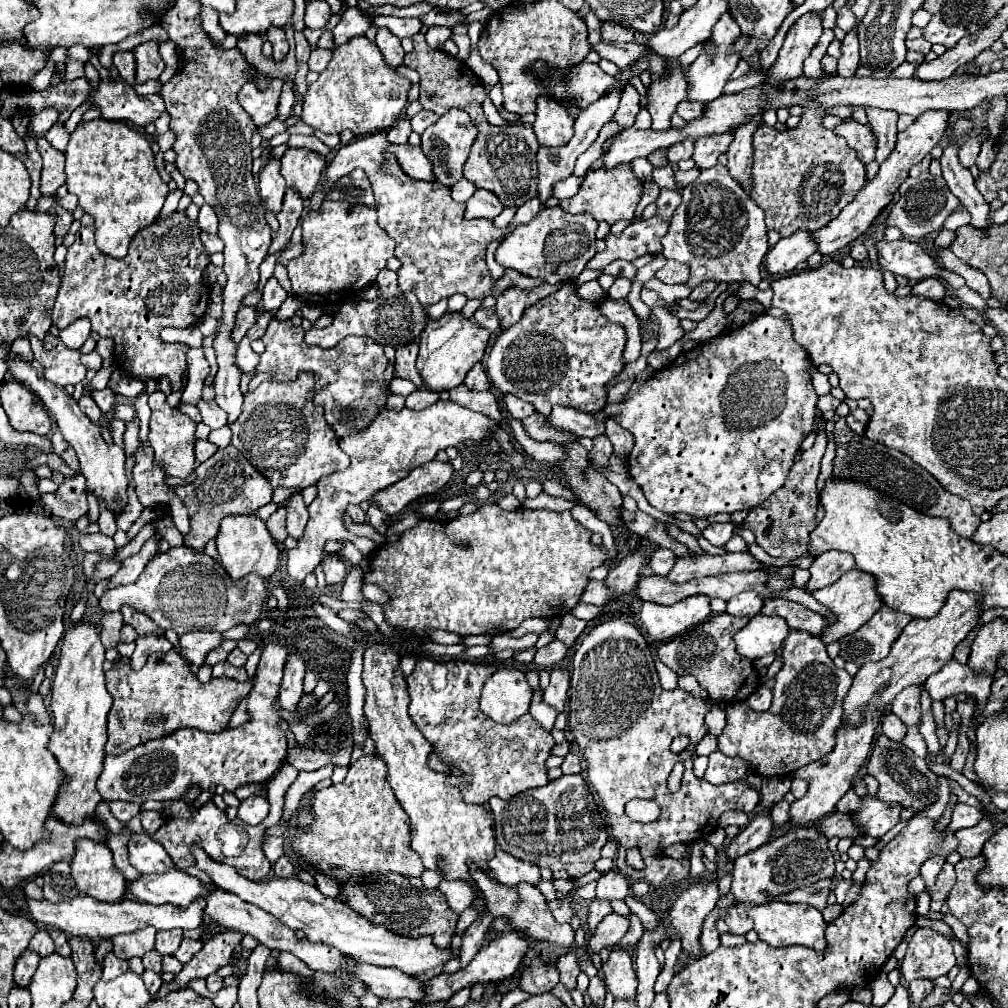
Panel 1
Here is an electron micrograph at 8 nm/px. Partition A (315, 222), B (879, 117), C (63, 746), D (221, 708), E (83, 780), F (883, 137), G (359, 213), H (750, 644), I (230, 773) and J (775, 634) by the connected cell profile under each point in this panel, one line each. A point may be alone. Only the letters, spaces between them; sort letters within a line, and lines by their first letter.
A G
B F
C E
D
H J
I

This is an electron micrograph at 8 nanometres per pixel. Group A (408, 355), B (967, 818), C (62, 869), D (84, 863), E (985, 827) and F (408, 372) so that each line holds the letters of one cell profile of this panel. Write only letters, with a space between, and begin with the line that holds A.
A F
B
C
D
E

